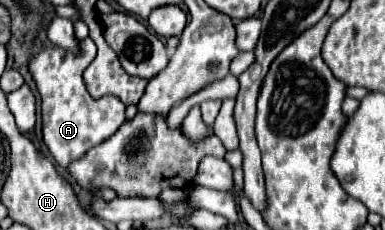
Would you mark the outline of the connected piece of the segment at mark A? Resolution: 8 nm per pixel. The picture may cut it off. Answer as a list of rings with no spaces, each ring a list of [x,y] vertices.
[[[85,38],[81,42],[79,56],[65,52],[63,48],[45,48],[29,62],[29,70],[43,98],[43,140],[59,166],[69,166],[71,162],[85,156],[89,148],[117,132],[125,120],[125,104],[121,104],[121,100],[115,96],[93,100],[83,84],[83,70],[93,62],[95,54],[97,46],[91,38]]]

